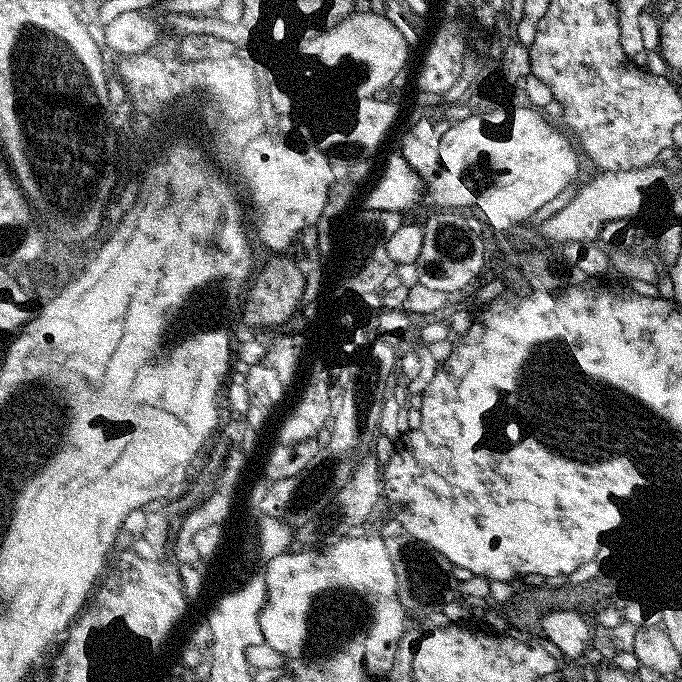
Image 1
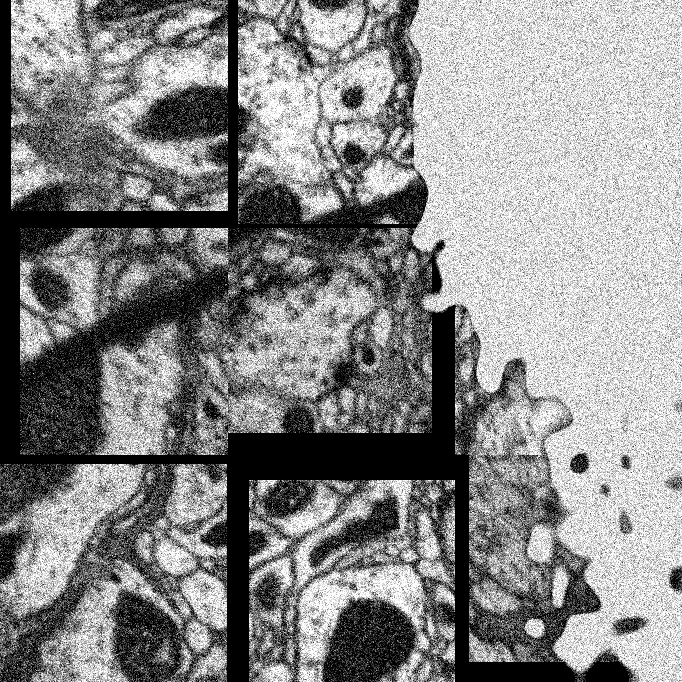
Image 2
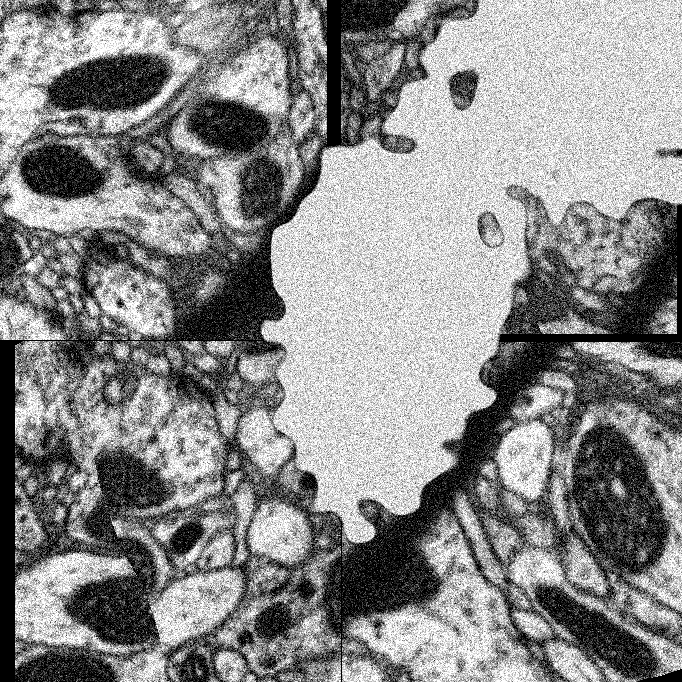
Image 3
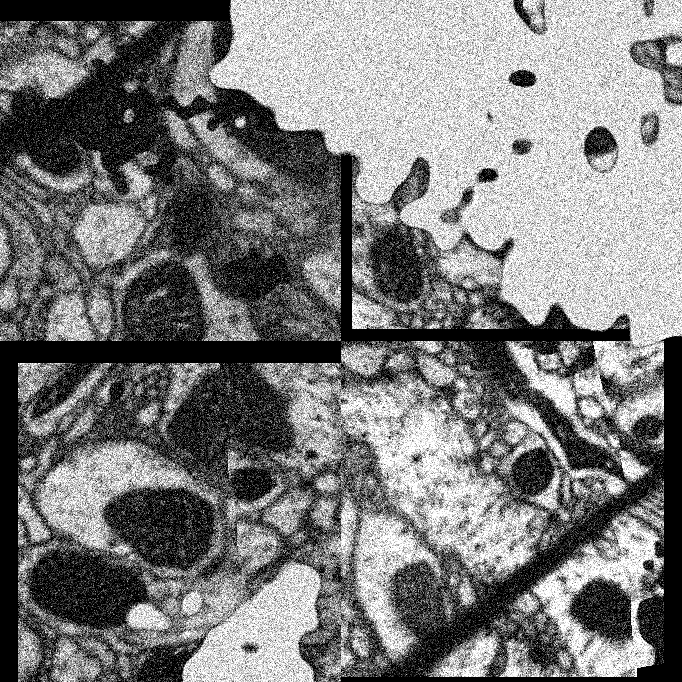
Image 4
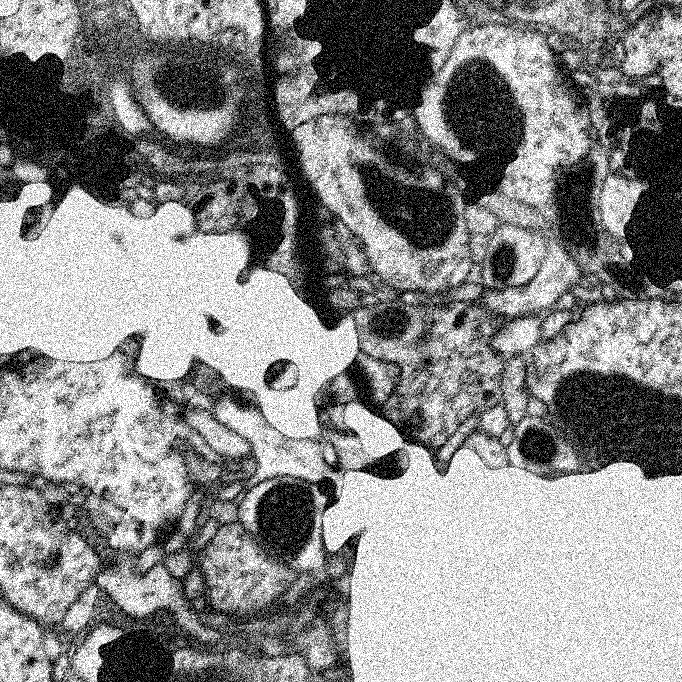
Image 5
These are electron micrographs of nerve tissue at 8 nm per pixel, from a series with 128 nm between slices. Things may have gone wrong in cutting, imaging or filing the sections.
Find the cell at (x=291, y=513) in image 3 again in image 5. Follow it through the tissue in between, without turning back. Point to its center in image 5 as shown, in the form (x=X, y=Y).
(x=519, y=335)

